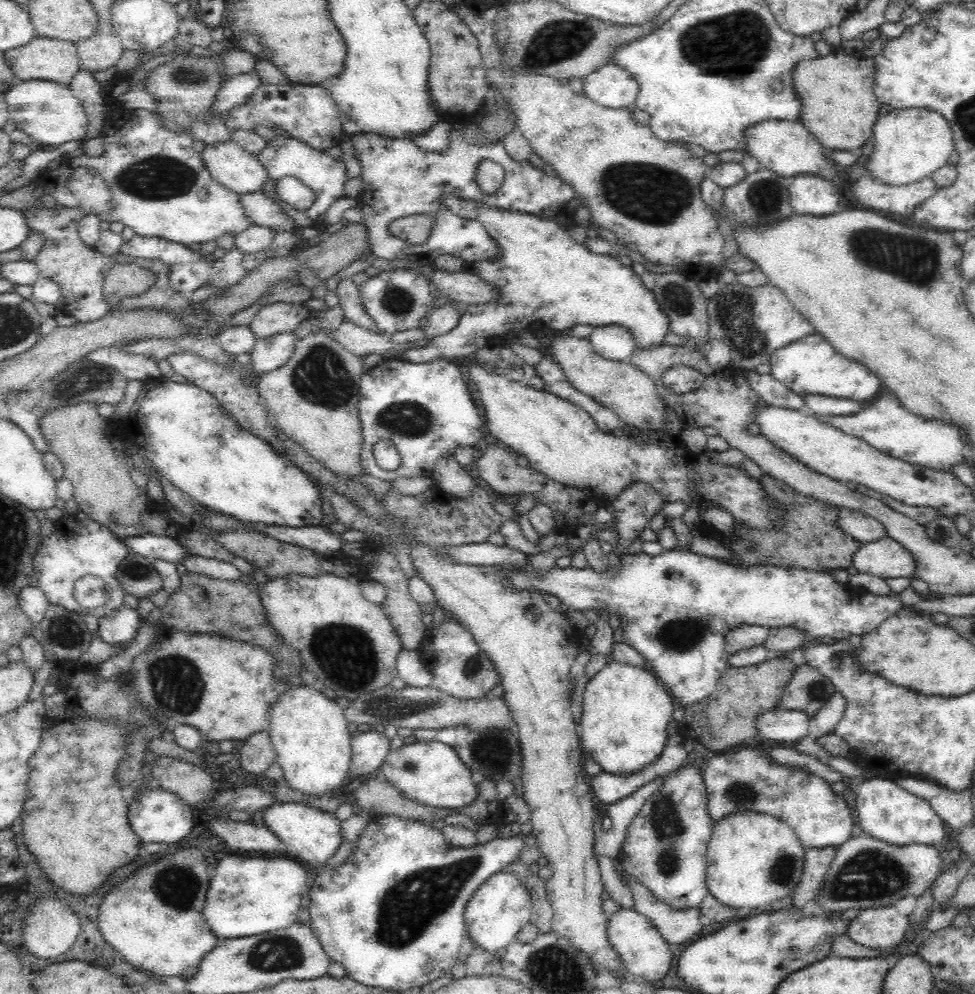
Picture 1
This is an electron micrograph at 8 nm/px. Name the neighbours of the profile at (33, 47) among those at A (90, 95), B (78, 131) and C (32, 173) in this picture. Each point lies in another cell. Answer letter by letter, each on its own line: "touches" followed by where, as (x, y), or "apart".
A: touches (74, 75)
B: touches (44, 79)
C: apart

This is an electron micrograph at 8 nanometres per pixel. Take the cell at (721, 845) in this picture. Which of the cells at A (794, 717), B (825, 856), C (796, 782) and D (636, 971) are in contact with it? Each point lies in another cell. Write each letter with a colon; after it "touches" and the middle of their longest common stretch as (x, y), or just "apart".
A: apart
B: touches (801, 873)
C: touches (766, 815)
D: apart

